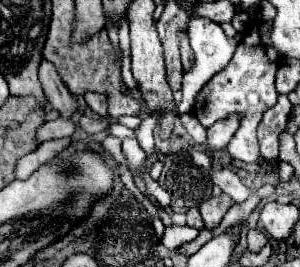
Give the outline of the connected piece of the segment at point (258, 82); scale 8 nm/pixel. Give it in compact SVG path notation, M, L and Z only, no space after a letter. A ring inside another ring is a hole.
M272 20L252 22L246 36L238 44L230 64L224 70L220 70L216 76L212 76L212 80L208 80L208 84L200 90L200 96L196 98L196 104L194 104L194 114L204 128L212 126L222 118L228 118L230 114L240 116L240 128L236 130L226 150L234 160L240 160L246 164L254 164L260 158L256 126L264 110L272 108L278 100L278 90L274 82L276 82L276 72L280 68L282 56L268 40L270 32L272 32Z

